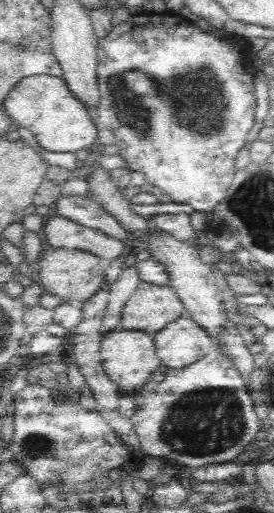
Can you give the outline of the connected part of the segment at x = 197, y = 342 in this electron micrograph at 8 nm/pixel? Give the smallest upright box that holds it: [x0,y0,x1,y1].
[154,315,215,371]

